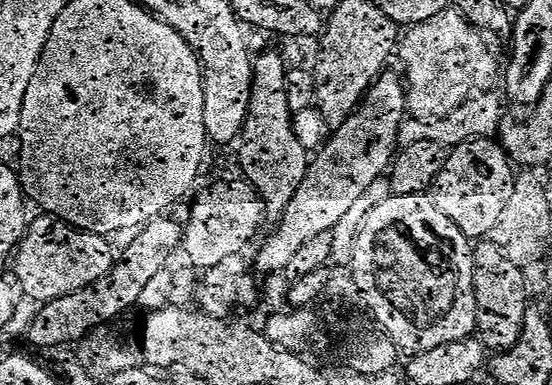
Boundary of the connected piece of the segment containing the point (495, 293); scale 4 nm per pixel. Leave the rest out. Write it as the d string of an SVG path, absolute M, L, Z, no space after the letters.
M483 241L474 248L475 253L475 296L479 302L480 314L477 320L477 335L487 346L488 352L502 353L513 349L523 333L523 326L527 320L529 304L527 291L523 288L523 271L520 264L513 262L504 251L499 250L494 242Z

